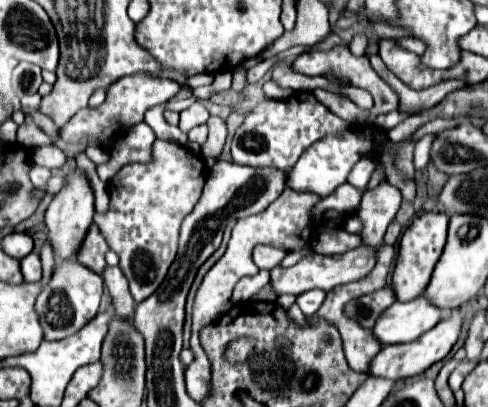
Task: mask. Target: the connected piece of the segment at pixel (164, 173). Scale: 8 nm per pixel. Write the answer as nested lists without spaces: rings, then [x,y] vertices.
[[[155,140],[151,152],[151,162],[125,164],[107,182],[111,208],[105,214],[95,214],[93,220],[105,234],[111,250],[119,254],[119,268],[129,280],[129,290],[135,302],[143,302],[161,286],[177,256],[181,222],[201,198],[207,176],[201,156],[187,152],[183,146]]]

